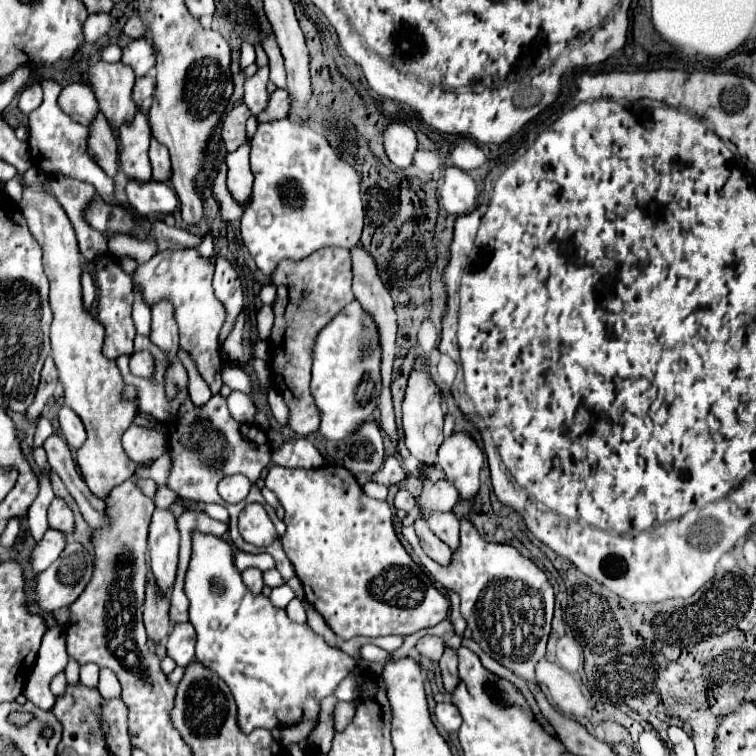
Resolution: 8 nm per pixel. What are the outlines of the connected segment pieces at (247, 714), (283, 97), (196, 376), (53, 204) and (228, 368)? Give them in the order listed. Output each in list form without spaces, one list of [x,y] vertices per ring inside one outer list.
[[[194,533],[194,539],[192,539],[192,559],[190,559],[190,567],[186,571],[186,577],[184,577],[184,593],[190,601],[190,623],[194,625],[196,629],[196,659],[200,659],[206,667],[210,667],[212,671],[216,671],[230,687],[234,699],[236,699],[236,705],[238,705],[238,725],[244,733],[250,733],[252,729],[256,727],[266,727],[266,729],[274,729],[274,727],[284,727],[284,725],[296,725],[300,721],[306,721],[306,719],[314,719],[318,717],[320,713],[320,701],[328,695],[334,693],[334,689],[338,687],[338,683],[350,675],[350,671],[354,669],[354,659],[350,655],[346,655],[344,651],[336,649],[336,647],[330,647],[320,635],[316,635],[308,625],[300,625],[300,623],[294,623],[288,619],[286,611],[284,609],[278,609],[270,603],[268,597],[264,595],[254,595],[246,589],[246,585],[242,583],[242,577],[240,577],[240,571],[234,567],[234,557],[232,557],[232,547],[220,539],[220,537],[214,537],[214,535],[204,535],[204,533]]]
[[[276,89],[272,95],[270,95],[270,101],[268,101],[268,107],[258,115],[258,121],[274,121],[274,119],[282,119],[288,115],[288,109],[290,109],[290,97],[288,97],[288,91],[286,89]]]
[[[180,349],[178,353],[180,353],[180,357],[182,357],[180,361],[184,363],[186,373],[188,373],[188,391],[190,391],[190,399],[194,401],[196,407],[202,407],[202,405],[212,397],[212,393],[210,393],[206,381],[200,377],[200,373],[198,373],[198,369],[196,369],[196,363],[190,359],[190,355],[184,353],[182,349]]]
[[[38,169],[24,173],[24,181],[28,187],[24,189],[20,211],[28,221],[30,233],[44,251],[44,271],[50,279],[50,307],[54,313],[50,341],[58,379],[64,387],[64,401],[82,419],[86,429],[86,441],[78,449],[76,461],[88,489],[96,497],[104,499],[112,491],[112,487],[134,475],[136,463],[128,459],[120,439],[124,431],[132,425],[138,407],[136,401],[126,401],[124,397],[120,397],[124,389],[120,371],[114,361],[108,361],[102,355],[104,327],[86,311],[82,303],[82,257],[78,251],[74,227],[56,197],[44,193],[42,179],[44,175]]]
[[[222,359],[222,381],[230,387],[230,389],[236,389],[236,391],[244,391],[248,395],[252,395],[252,387],[250,387],[250,375],[244,371],[244,369],[234,369],[230,363],[226,363]]]

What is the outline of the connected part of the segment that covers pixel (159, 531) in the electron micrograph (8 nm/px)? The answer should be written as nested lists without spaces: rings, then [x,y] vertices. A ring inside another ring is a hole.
[[[168,509],[154,511],[148,533],[150,549],[150,573],[156,581],[158,593],[168,593],[176,579],[176,561],[178,561],[178,527],[176,519]]]

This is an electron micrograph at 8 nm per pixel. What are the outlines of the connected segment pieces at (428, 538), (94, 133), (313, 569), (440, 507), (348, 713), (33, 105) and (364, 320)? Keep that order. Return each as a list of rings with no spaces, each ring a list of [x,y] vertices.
[[[422,515],[416,517],[414,529],[416,529],[416,535],[418,535],[420,543],[422,543],[424,553],[426,553],[430,559],[434,559],[434,561],[440,563],[440,565],[448,565],[448,561],[452,561],[452,551],[448,549],[448,545],[444,545],[444,543],[428,529],[428,523],[426,523],[426,519],[424,519]]]
[[[98,113],[88,127],[88,155],[112,177],[118,171],[118,143],[106,117]]]
[[[328,465],[328,469],[286,469],[286,467],[276,467],[276,469],[270,469],[268,477],[266,477],[266,487],[272,489],[280,503],[284,505],[286,509],[286,515],[284,515],[284,523],[286,523],[286,533],[280,537],[282,545],[284,545],[284,551],[288,555],[288,559],[292,561],[294,569],[296,569],[296,575],[298,579],[302,581],[302,589],[304,589],[304,595],[306,595],[306,601],[326,619],[328,627],[334,629],[334,633],[340,637],[340,639],[352,639],[352,637],[380,637],[380,635],[410,635],[410,633],[416,633],[424,627],[434,627],[438,625],[440,621],[444,621],[448,617],[448,609],[450,609],[450,601],[446,595],[442,595],[434,585],[432,581],[428,579],[428,575],[422,571],[422,567],[418,567],[412,557],[406,553],[406,549],[402,547],[402,543],[398,541],[396,537],[396,531],[394,531],[394,523],[392,523],[392,511],[388,509],[388,503],[386,501],[380,501],[380,499],[372,499],[368,497],[362,487],[358,485],[356,477],[344,469],[344,467],[334,467],[334,465]]]
[[[440,479],[428,489],[424,489],[418,497],[418,511],[422,515],[434,513],[434,511],[452,511],[452,507],[458,501],[458,491],[454,489],[452,483],[446,479]]]
[[[336,703],[334,707],[334,731],[344,731],[344,727],[352,721],[354,717],[354,705],[352,703]]]
[[[34,83],[32,87],[28,87],[28,89],[24,89],[24,91],[20,93],[18,107],[20,107],[22,113],[28,115],[30,111],[38,109],[40,103],[42,103],[42,87],[40,87],[40,83]]]
[[[352,301],[324,329],[320,329],[312,347],[312,395],[320,413],[318,435],[328,441],[340,441],[354,433],[358,425],[368,421],[376,409],[376,397],[358,401],[356,395],[364,377],[378,375],[378,365],[374,365],[380,363],[380,359],[374,359],[380,355],[378,329],[376,323],[364,313],[362,305]]]

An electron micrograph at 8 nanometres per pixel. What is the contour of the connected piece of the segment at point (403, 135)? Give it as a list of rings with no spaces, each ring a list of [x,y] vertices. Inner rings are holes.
[[[390,123],[384,129],[384,151],[396,167],[400,167],[400,169],[410,167],[416,147],[418,147],[416,133],[408,125]]]

